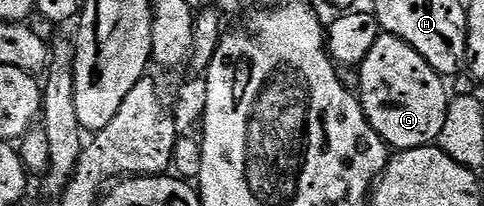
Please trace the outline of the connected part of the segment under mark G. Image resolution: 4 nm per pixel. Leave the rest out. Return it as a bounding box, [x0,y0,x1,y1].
[359,35,451,150]

